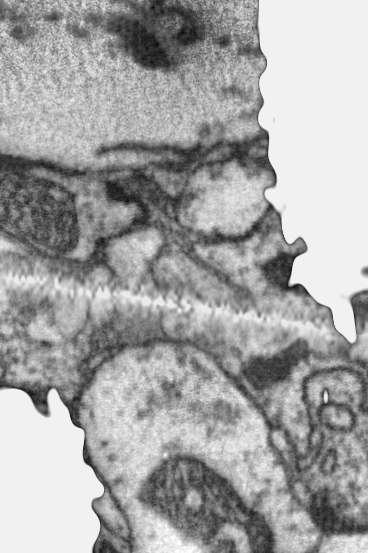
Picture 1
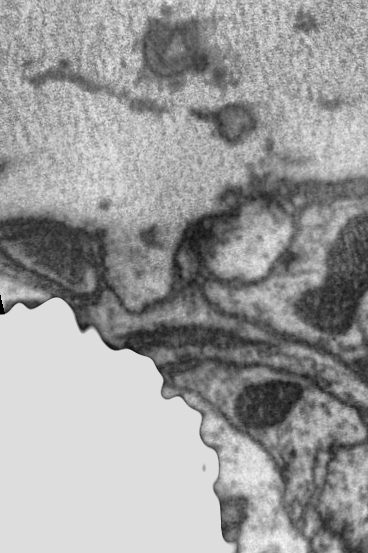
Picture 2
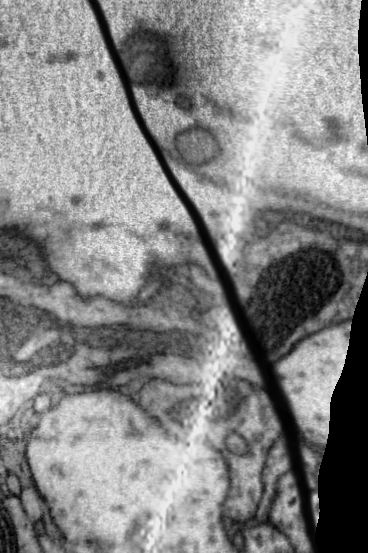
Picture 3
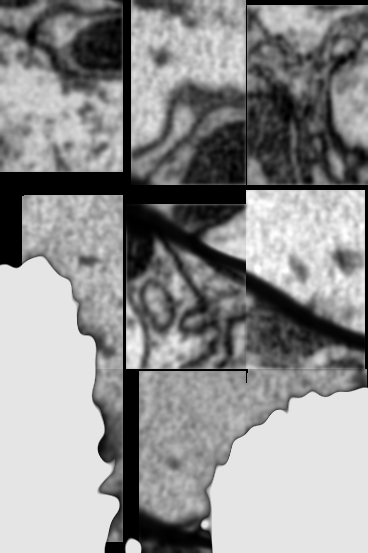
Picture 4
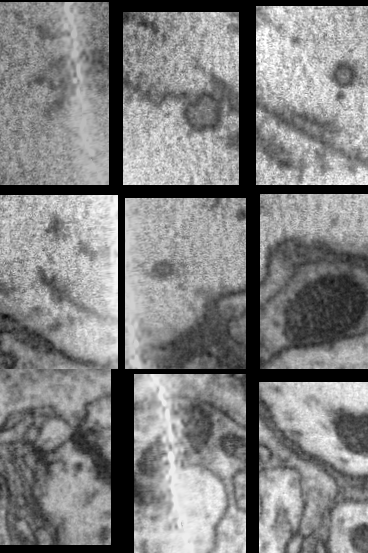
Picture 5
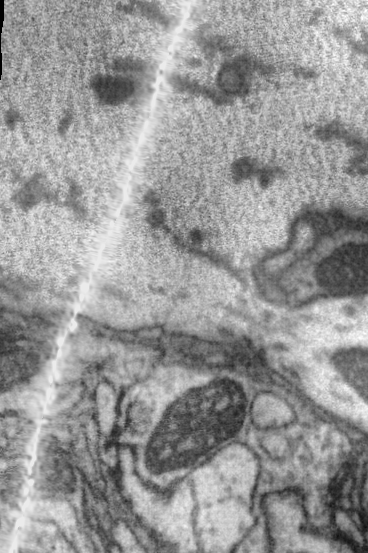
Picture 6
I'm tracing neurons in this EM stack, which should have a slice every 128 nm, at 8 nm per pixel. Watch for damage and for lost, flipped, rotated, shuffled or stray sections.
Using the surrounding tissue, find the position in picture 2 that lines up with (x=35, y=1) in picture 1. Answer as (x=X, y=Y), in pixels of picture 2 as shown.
(x=36, y=49)

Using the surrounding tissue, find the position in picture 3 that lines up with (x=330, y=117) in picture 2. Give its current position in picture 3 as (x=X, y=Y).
(x=293, y=135)

